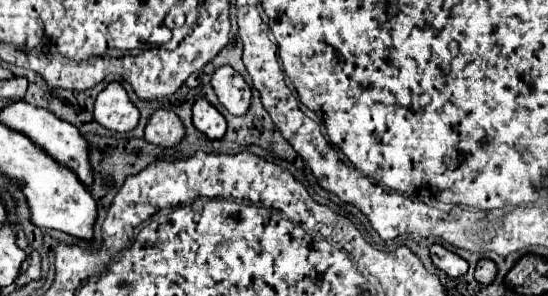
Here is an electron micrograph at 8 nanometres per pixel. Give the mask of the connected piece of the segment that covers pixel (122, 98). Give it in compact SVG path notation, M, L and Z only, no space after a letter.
M111 82L95 100L95 120L113 132L129 132L139 122L139 110L119 82Z

